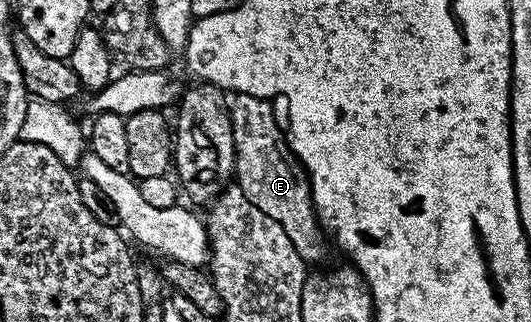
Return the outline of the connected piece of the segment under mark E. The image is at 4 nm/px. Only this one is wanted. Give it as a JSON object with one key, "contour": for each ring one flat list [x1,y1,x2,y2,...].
{"contour":[[247,93,237,94,229,102,230,122,234,132,234,173,236,183,248,195,248,199,268,219,276,219,284,229,284,235,292,241,292,247,303,261,313,263,326,253,324,230,318,223,314,211,314,200,310,194,310,178,290,150,287,134,278,126,278,117,269,100,253,97]]}

